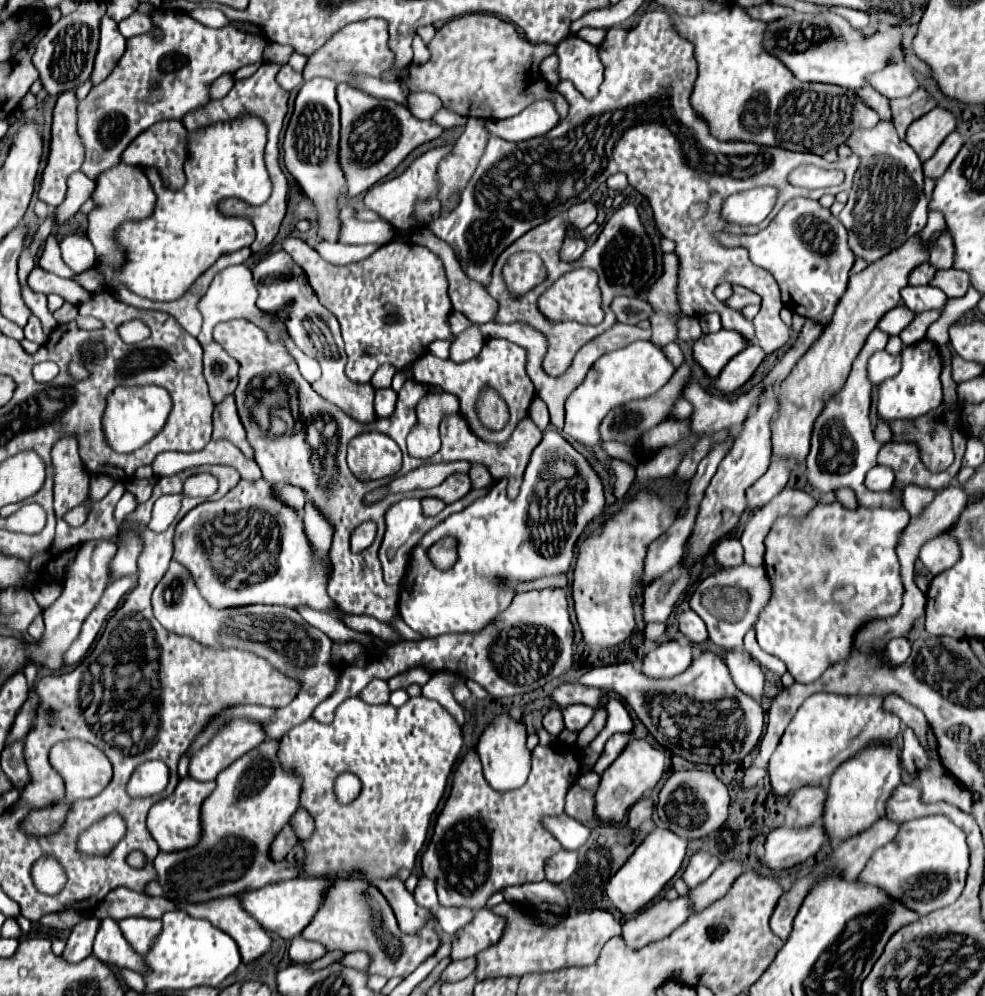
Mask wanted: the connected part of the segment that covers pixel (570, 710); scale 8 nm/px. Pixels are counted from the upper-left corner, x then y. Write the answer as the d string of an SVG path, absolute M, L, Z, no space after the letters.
M567 706L563 710L563 720L565 720L565 726L573 732L579 732L581 728L585 728L591 718L593 718L593 708L589 706Z

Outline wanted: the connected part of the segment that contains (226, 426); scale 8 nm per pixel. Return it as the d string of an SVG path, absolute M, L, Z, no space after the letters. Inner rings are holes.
M233 396L225 398L221 406L217 404L213 412L213 438L229 438L229 434L245 434Z

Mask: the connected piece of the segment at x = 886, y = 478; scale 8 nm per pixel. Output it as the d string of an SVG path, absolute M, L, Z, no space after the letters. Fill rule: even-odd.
M875 466L867 472L867 478L865 478L865 486L873 492L883 492L883 490L889 490L891 486L895 484L895 476L893 476L893 470L891 468L885 468L885 466Z

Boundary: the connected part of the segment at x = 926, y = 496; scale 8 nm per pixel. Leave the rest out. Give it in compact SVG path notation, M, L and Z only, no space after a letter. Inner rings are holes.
M909 484L903 488L903 498L905 498L905 506L909 510L909 514L913 518L921 516L923 510L933 502L933 498L939 494L941 490L933 490L933 488L923 488L923 486L915 486L915 484Z

